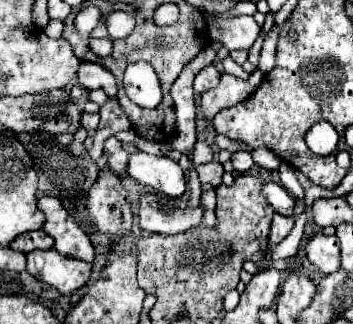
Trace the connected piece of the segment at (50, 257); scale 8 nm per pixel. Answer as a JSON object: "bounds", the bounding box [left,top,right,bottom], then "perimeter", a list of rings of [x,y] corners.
{"bounds":[26,248,92,294],"perimeter":[[[54,248],[34,250],[26,256],[28,256],[28,272],[36,280],[56,288],[60,294],[72,294],[90,280],[90,272],[92,272],[90,264],[82,260],[66,258],[58,254]]]}

